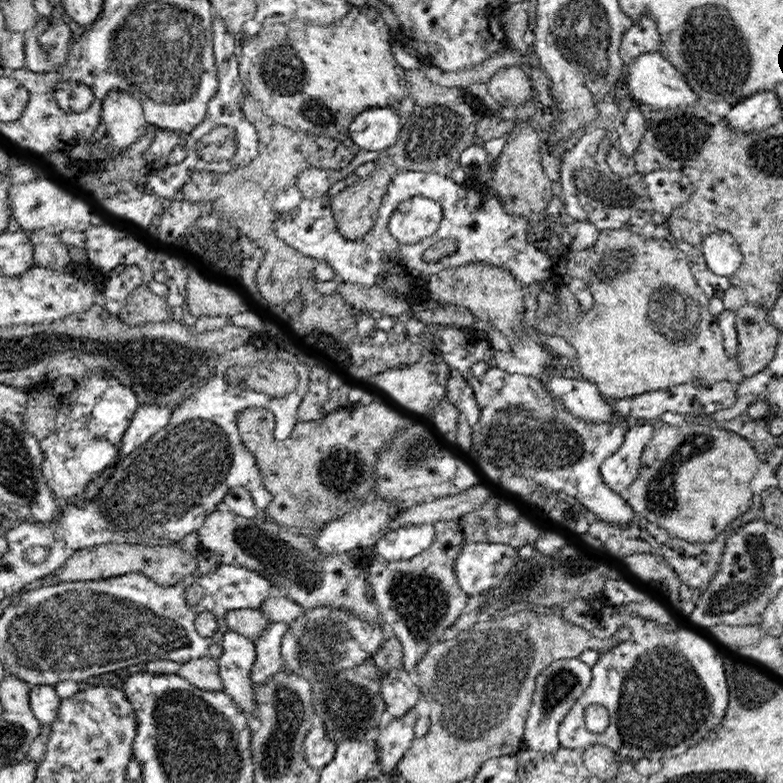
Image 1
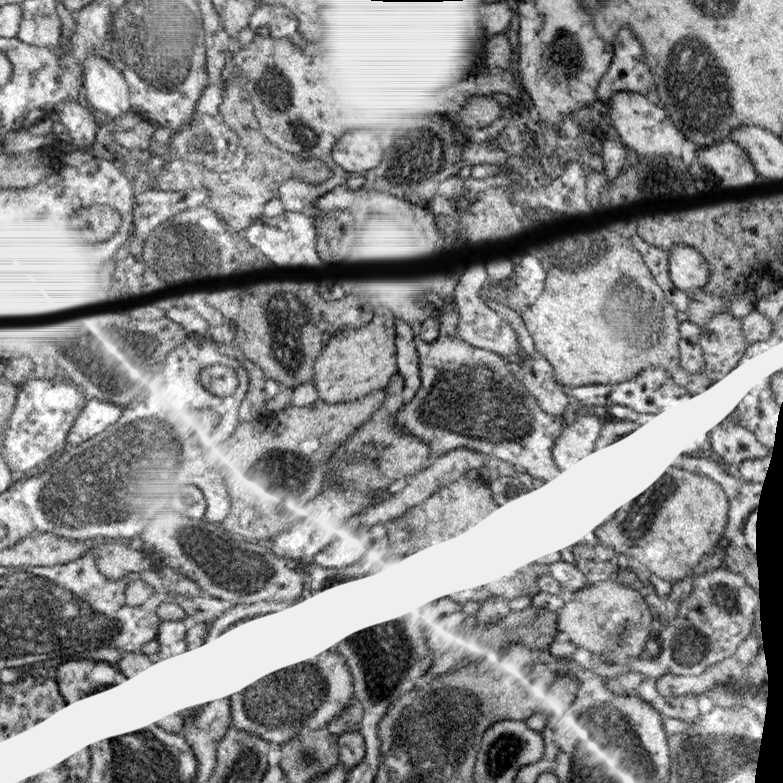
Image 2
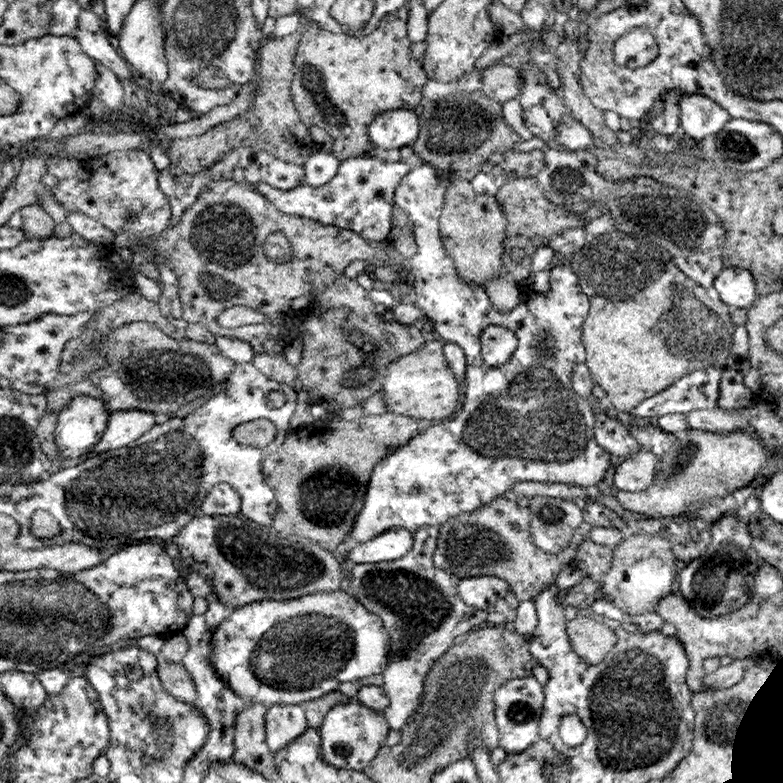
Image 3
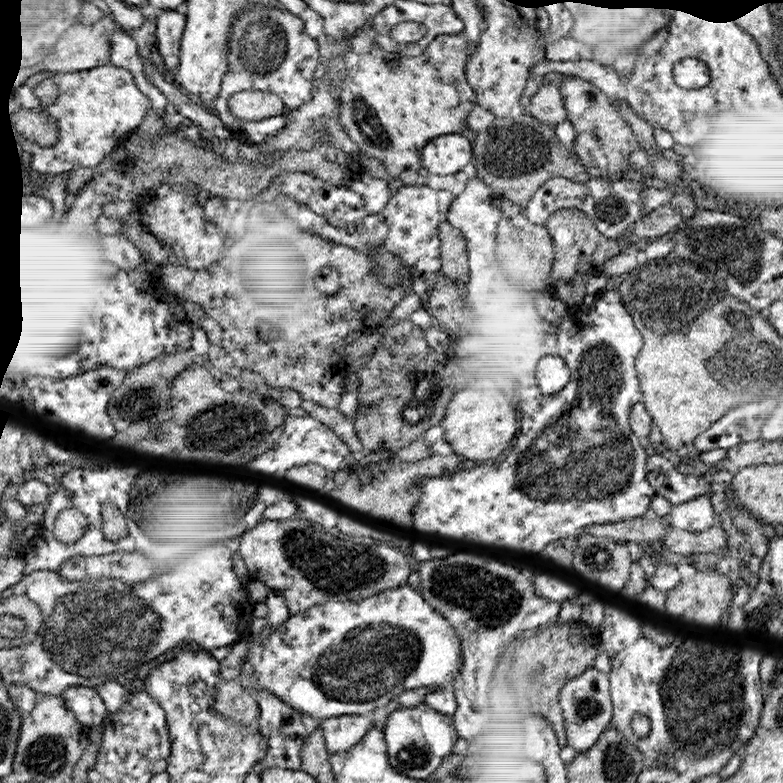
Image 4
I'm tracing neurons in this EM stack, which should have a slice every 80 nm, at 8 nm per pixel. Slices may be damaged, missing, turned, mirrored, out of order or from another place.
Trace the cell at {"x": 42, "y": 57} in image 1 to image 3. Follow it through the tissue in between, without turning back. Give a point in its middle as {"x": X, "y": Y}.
{"x": 95, "y": 40}

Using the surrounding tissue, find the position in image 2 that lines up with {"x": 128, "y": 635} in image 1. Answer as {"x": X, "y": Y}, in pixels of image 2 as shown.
{"x": 70, "y": 623}

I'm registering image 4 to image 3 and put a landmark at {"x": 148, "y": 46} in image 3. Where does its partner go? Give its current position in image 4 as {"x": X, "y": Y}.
{"x": 201, "y": 71}

